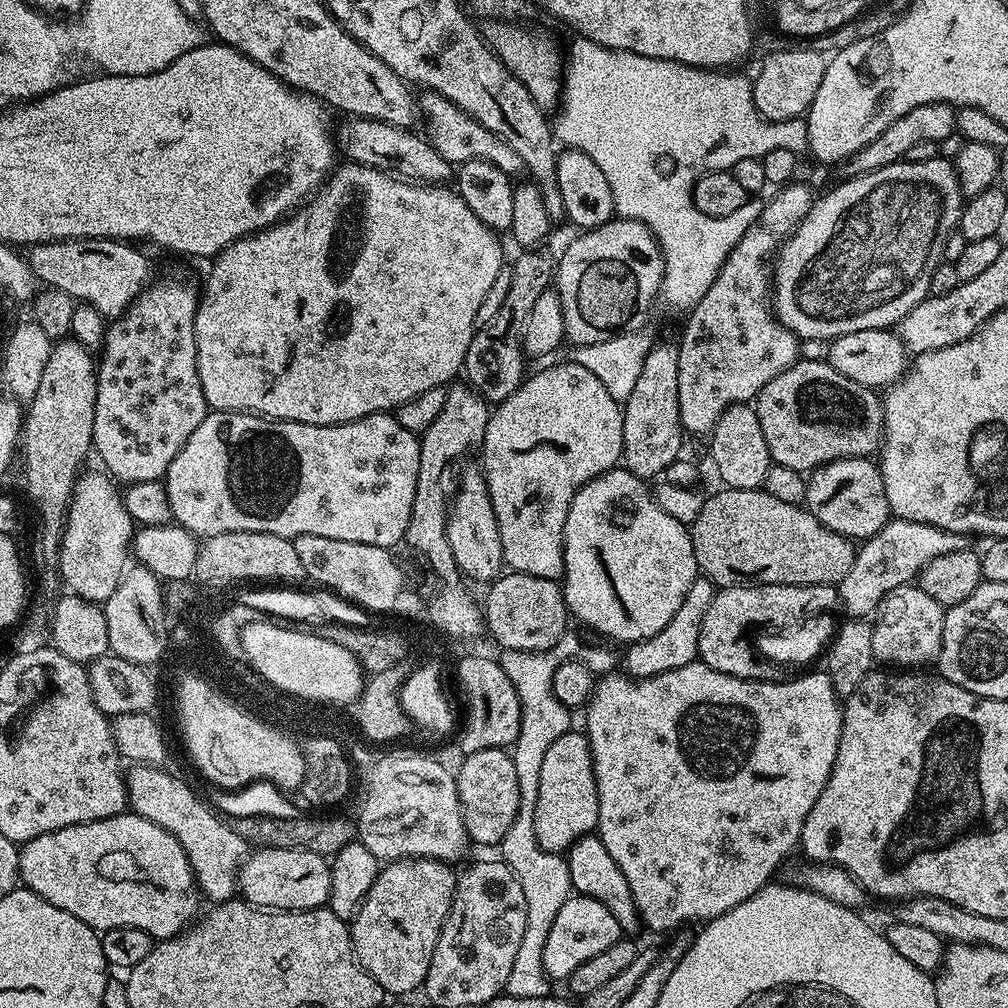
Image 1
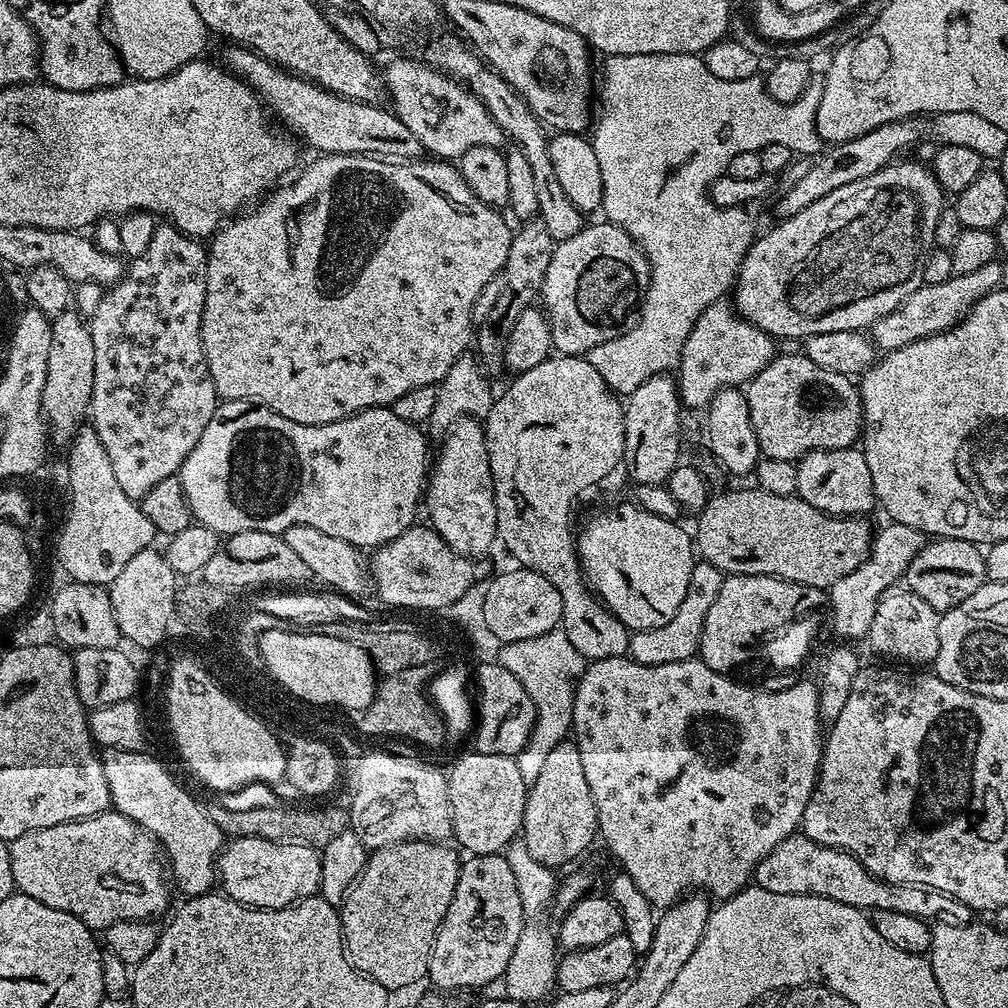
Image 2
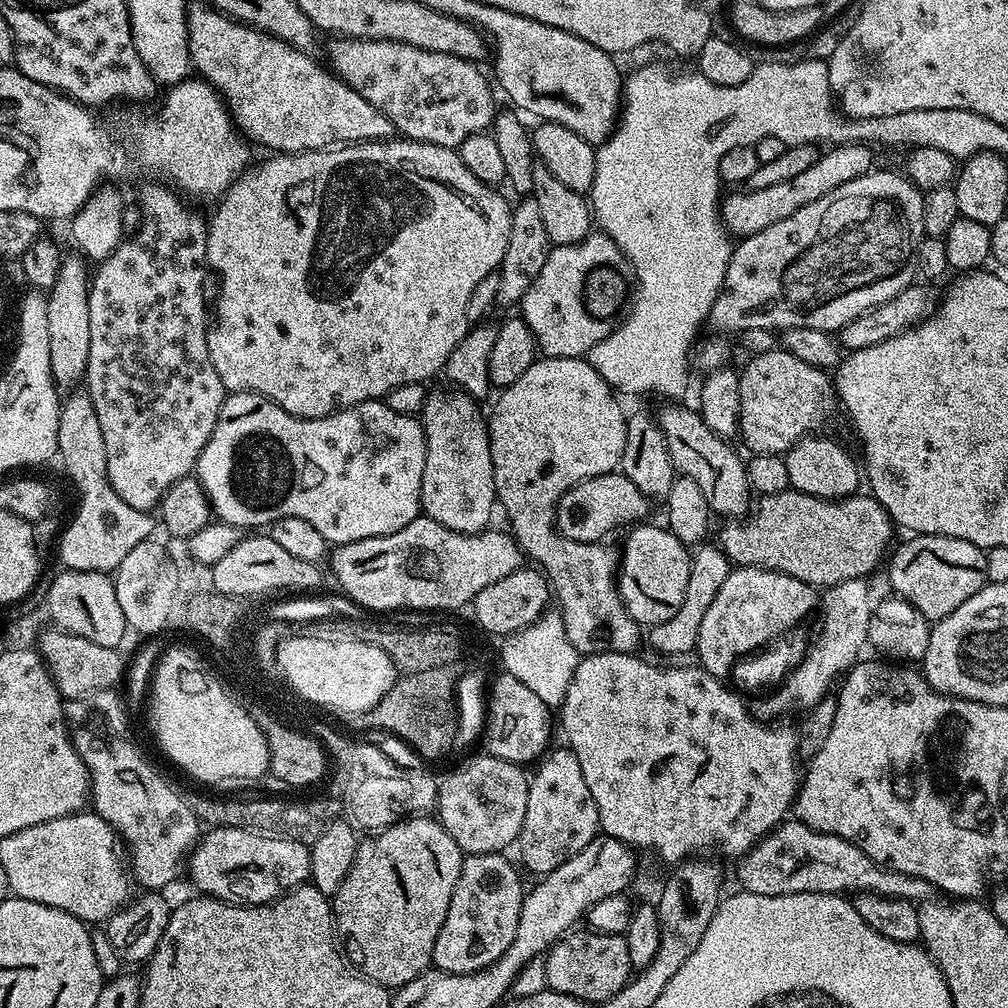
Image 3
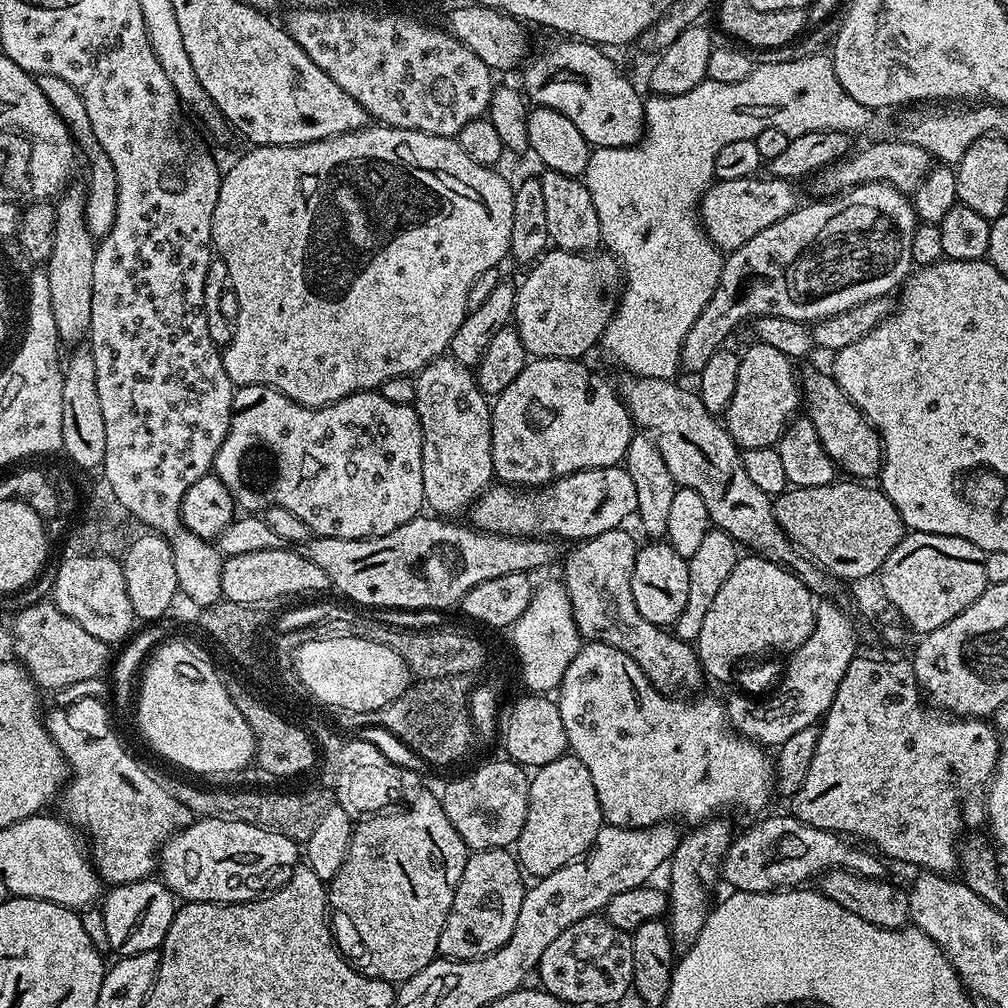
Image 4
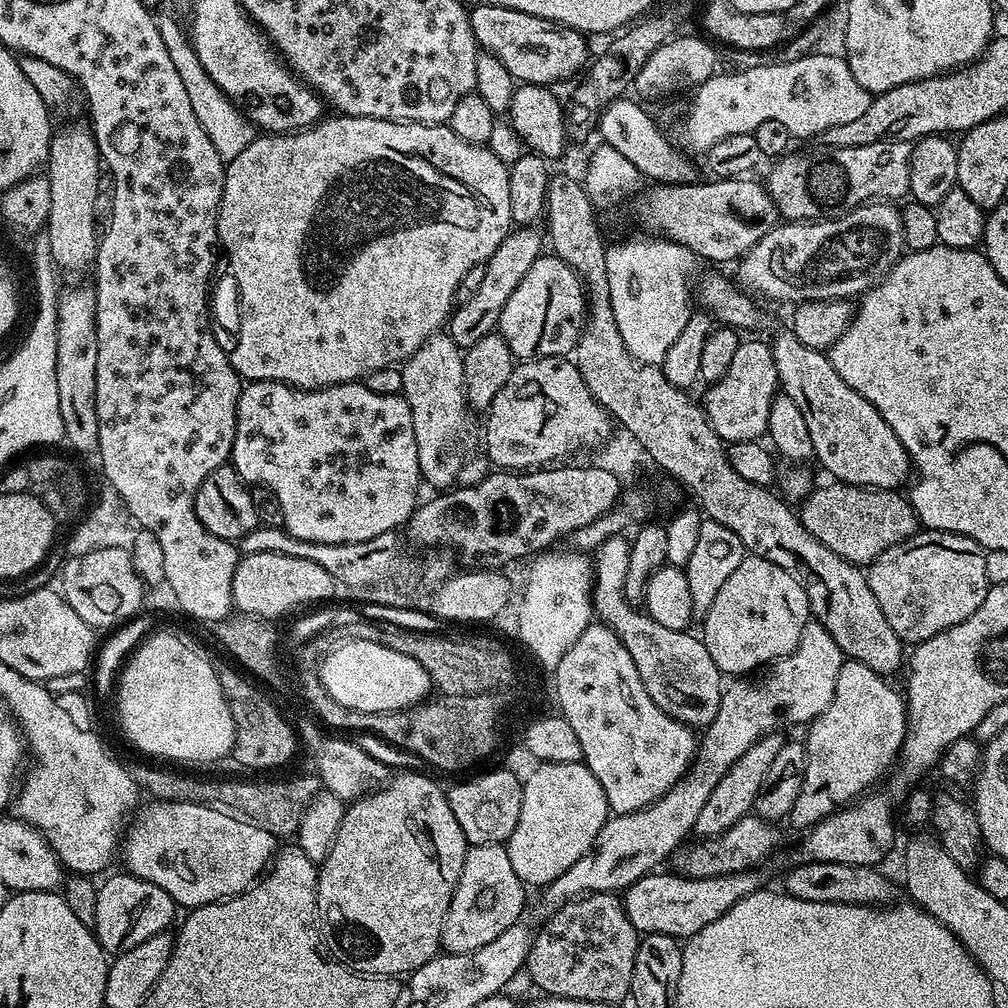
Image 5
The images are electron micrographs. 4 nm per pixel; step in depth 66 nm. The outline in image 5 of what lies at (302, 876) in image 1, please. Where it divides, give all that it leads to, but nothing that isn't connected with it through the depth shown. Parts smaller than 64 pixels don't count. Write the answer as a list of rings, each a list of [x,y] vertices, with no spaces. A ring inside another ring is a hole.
[[[156,800],[148,803],[152,804],[145,803],[131,817],[132,825],[131,820],[127,825],[122,840],[122,860],[124,856],[124,864],[128,867],[125,869],[131,875],[162,886],[162,890],[166,890],[166,894],[170,894],[172,901],[181,909],[200,908],[204,904],[215,904],[217,900],[227,900],[229,896],[239,896],[256,883],[278,851],[277,837],[223,807],[192,804],[188,800]]]

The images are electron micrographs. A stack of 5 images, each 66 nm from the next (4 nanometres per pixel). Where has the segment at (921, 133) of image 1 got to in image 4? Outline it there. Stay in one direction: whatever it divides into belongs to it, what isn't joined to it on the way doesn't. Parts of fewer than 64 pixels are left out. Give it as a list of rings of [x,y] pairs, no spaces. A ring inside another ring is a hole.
[[[738,178],[737,180],[716,180],[704,191],[698,205],[698,219],[705,234],[721,253],[727,254],[746,246],[754,234],[762,234],[766,226],[782,222],[786,214],[798,207],[793,181],[775,178]]]

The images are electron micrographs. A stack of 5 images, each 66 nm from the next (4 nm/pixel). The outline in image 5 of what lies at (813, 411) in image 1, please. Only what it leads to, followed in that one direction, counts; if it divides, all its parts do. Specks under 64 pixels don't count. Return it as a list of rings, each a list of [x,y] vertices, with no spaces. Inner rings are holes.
[[[764,338],[741,339],[730,362],[730,370],[722,379],[707,385],[702,407],[714,434],[729,445],[747,440],[760,440],[768,431],[770,406],[778,394],[780,382],[775,369],[772,345]]]

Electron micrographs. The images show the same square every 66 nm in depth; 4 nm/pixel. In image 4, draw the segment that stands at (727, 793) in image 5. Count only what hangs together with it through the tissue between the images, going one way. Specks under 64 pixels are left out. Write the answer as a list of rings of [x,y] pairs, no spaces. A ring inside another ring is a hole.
[[[717,814],[695,826],[689,827],[680,837],[678,846],[674,850],[672,859],[667,865],[666,873],[668,872],[668,888],[666,887],[666,895],[674,905],[667,913],[666,923],[668,925],[668,933],[672,936],[672,947],[677,953],[683,954],[687,952],[690,946],[694,946],[696,935],[702,930],[702,926],[706,922],[710,908],[709,905],[704,905],[712,896],[712,887],[716,884],[716,876],[721,875],[722,861],[724,855],[728,852],[728,847],[732,844],[734,829],[728,820],[723,820],[723,815]]]

